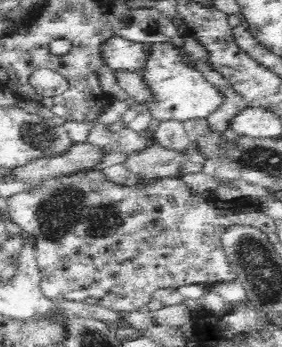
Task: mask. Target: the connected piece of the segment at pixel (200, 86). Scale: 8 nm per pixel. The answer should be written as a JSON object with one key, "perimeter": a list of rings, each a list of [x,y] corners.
{"perimeter":[[[172,42],[153,43],[147,47],[147,61],[141,72],[143,79],[146,81],[148,88],[152,90],[152,95],[156,96],[154,101],[150,101],[150,113],[154,119],[161,121],[186,121],[189,119],[206,119],[214,113],[220,105],[224,103],[224,95],[218,87],[214,87],[208,77],[204,75],[204,71],[200,71],[198,67],[188,63],[188,54],[182,49],[178,49]]]}

